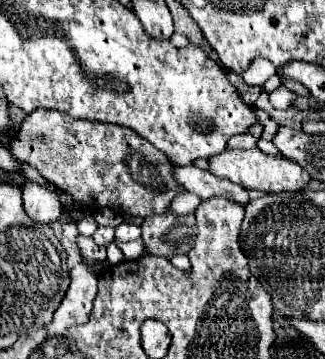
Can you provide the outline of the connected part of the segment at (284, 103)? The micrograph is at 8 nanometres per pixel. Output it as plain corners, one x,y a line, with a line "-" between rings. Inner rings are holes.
280,86
280,88
276,88
274,92
270,92
268,98
270,98
270,102
272,102
274,108
286,110
286,108
292,104
292,100
296,100
296,94
292,94
286,86

